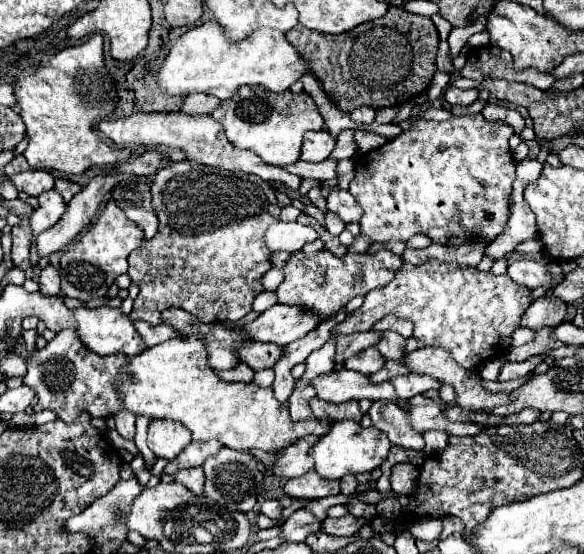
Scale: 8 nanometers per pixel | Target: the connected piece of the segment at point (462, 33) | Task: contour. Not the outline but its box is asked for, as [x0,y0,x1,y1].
[447,16,487,58]

